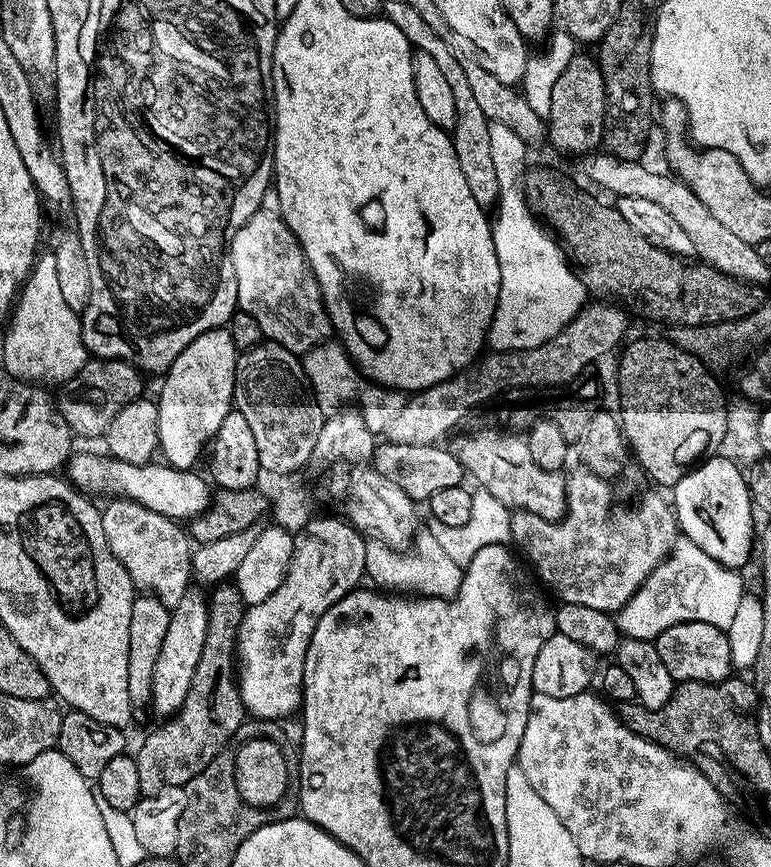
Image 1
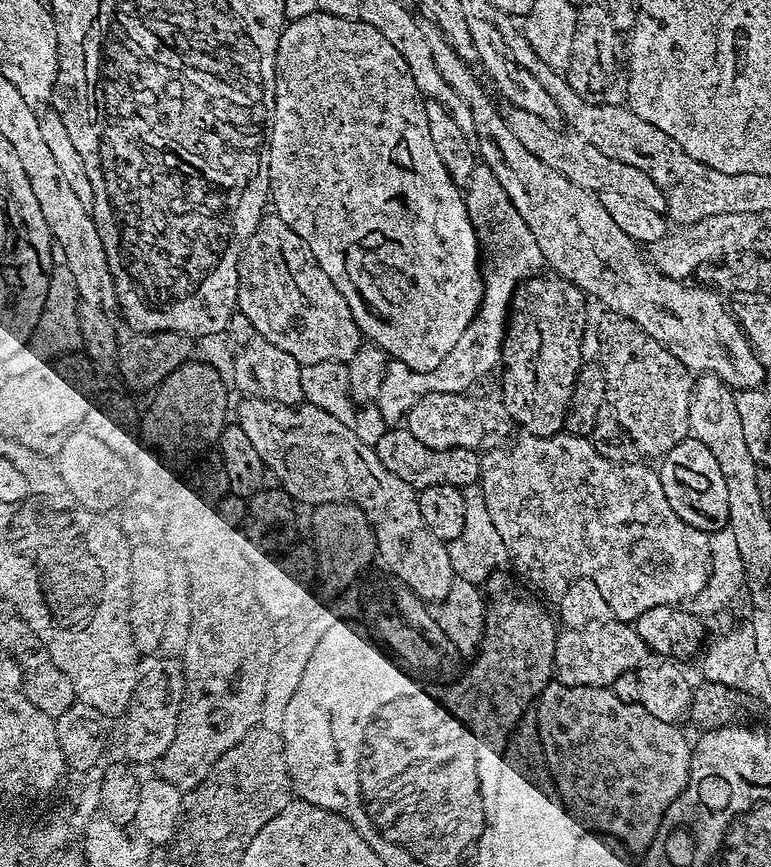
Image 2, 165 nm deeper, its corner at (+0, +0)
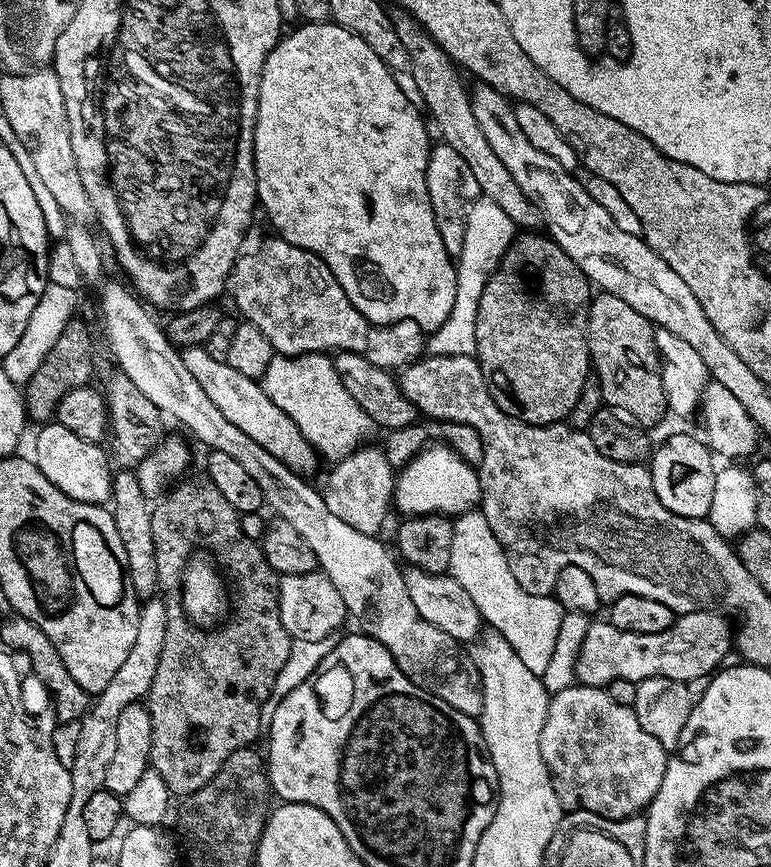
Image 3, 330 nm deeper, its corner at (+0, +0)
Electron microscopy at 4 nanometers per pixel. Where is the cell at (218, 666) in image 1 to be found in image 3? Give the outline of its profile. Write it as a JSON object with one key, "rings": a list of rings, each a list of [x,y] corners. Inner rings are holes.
{"rings":[[[187,480],[177,483],[159,501],[160,508],[158,504],[159,587],[169,592],[169,596],[166,596],[168,620],[165,622],[165,642],[158,659],[158,668],[146,695],[146,707],[152,723],[152,745],[148,758],[151,767],[162,774],[169,793],[177,798],[191,796],[193,792],[206,786],[206,782],[210,782],[214,774],[218,774],[218,770],[224,765],[226,758],[234,754],[234,750],[257,743],[255,740],[260,736],[260,711],[271,694],[278,672],[290,655],[293,642],[286,626],[282,626],[280,617],[280,576],[272,569],[270,562],[266,562],[259,543],[243,533],[241,525],[237,523],[238,513],[234,506],[230,506],[226,498],[222,498],[222,493],[212,480]],[[191,508],[200,515],[193,520],[188,513]],[[219,532],[224,535],[220,544],[212,537]],[[200,547],[209,548],[216,555],[217,562],[228,571],[228,580],[232,583],[231,591],[234,593],[234,611],[223,623],[211,630],[199,630],[182,605],[180,575],[188,564],[188,555],[192,548]]]}

